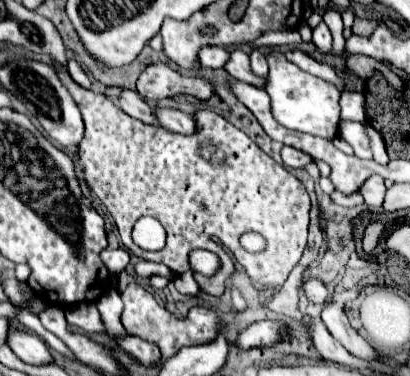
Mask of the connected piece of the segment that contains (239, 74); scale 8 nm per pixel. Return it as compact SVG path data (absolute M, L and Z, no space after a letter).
M239 48L231 50L231 56L225 64L225 70L239 82L247 82L253 86L265 86L265 80L257 80L257 76L253 76L253 72L249 68L249 56Z

